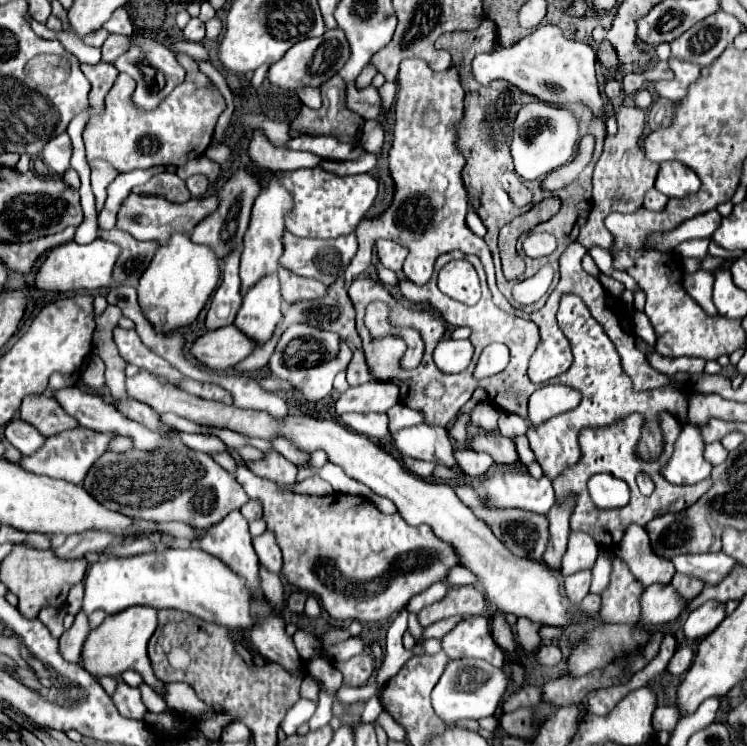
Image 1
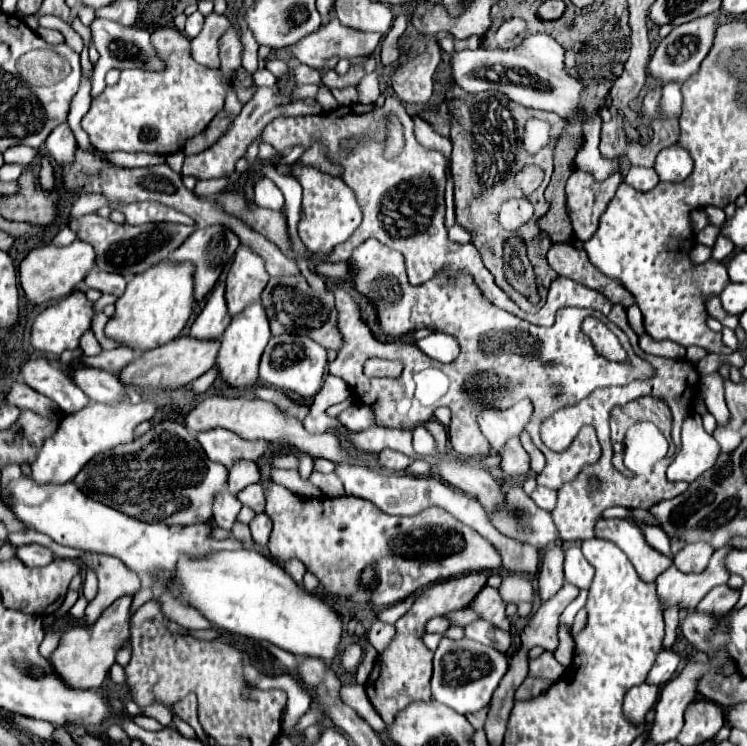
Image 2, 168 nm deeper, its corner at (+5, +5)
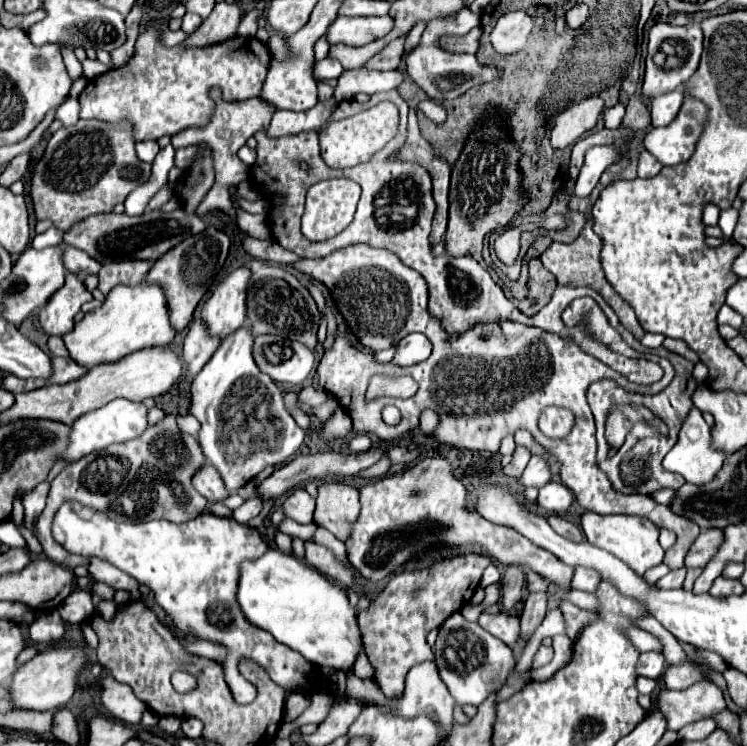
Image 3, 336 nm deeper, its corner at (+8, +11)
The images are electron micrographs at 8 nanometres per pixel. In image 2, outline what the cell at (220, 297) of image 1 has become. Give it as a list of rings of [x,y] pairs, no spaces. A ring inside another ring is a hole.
[[[220,280],[212,292],[208,294],[206,306],[204,310],[198,314],[198,318],[194,320],[192,328],[190,328],[190,336],[196,338],[218,338],[224,334],[226,326],[230,324],[230,312],[226,308],[226,284]]]

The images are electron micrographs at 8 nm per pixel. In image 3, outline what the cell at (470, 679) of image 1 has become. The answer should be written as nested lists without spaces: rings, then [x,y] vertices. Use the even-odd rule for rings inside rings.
[[[455,612],[439,628],[435,642],[435,664],[441,680],[447,684],[457,704],[479,706],[491,692],[497,692],[505,684],[515,666],[515,658],[503,640],[491,636],[477,622],[467,622],[459,612]]]

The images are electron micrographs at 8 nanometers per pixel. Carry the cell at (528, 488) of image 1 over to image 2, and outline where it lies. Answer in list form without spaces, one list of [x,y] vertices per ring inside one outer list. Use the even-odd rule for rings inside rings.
[[[536,486],[534,492],[530,494],[530,498],[544,510],[552,510],[554,508],[554,502],[556,502],[556,492],[550,490],[550,488],[544,488],[544,486]]]

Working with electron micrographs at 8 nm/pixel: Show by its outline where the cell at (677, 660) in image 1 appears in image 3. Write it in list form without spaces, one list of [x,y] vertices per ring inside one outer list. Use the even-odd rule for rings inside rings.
[[[643,652],[643,654],[639,654],[635,670],[639,676],[657,680],[665,670],[665,658],[659,652]]]

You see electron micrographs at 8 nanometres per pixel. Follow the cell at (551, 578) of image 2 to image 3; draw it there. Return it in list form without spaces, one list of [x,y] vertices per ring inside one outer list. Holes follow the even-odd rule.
[[[533,592],[527,596],[525,610],[521,616],[521,638],[523,640],[529,640],[533,632],[537,630],[537,626],[543,622],[545,612],[547,612],[547,600],[549,600],[549,594]]]

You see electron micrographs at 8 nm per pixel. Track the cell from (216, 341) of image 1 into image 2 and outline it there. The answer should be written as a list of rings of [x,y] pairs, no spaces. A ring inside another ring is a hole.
[[[178,336],[164,346],[142,352],[136,360],[132,360],[120,374],[122,384],[130,384],[142,390],[176,390],[184,384],[194,382],[204,372],[208,372],[216,364],[216,356],[220,350],[222,338],[198,340],[192,336]]]

